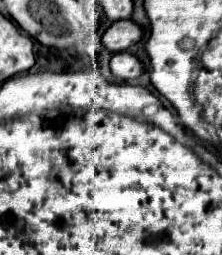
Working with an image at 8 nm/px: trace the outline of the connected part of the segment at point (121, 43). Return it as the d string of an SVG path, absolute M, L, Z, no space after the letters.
M118 20L112 22L110 28L102 34L102 46L108 52L124 52L132 44L136 44L142 38L142 30L132 20Z

